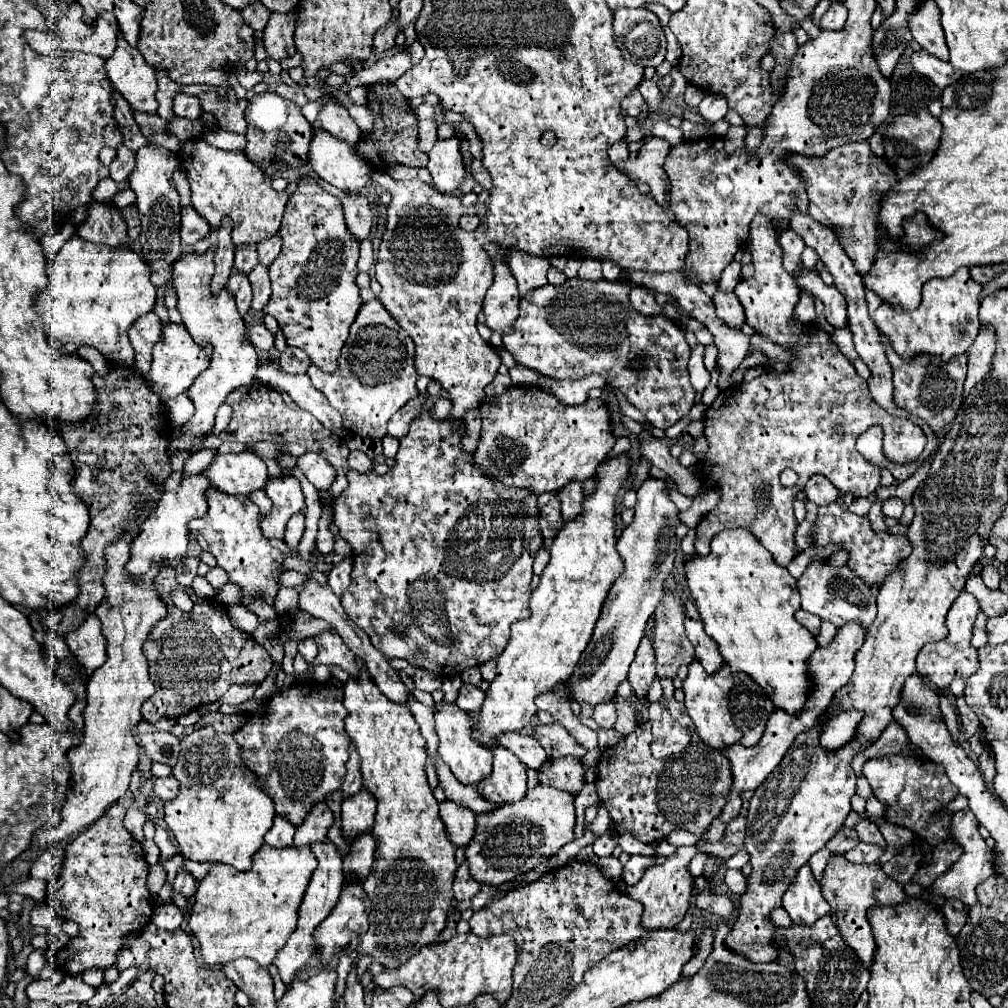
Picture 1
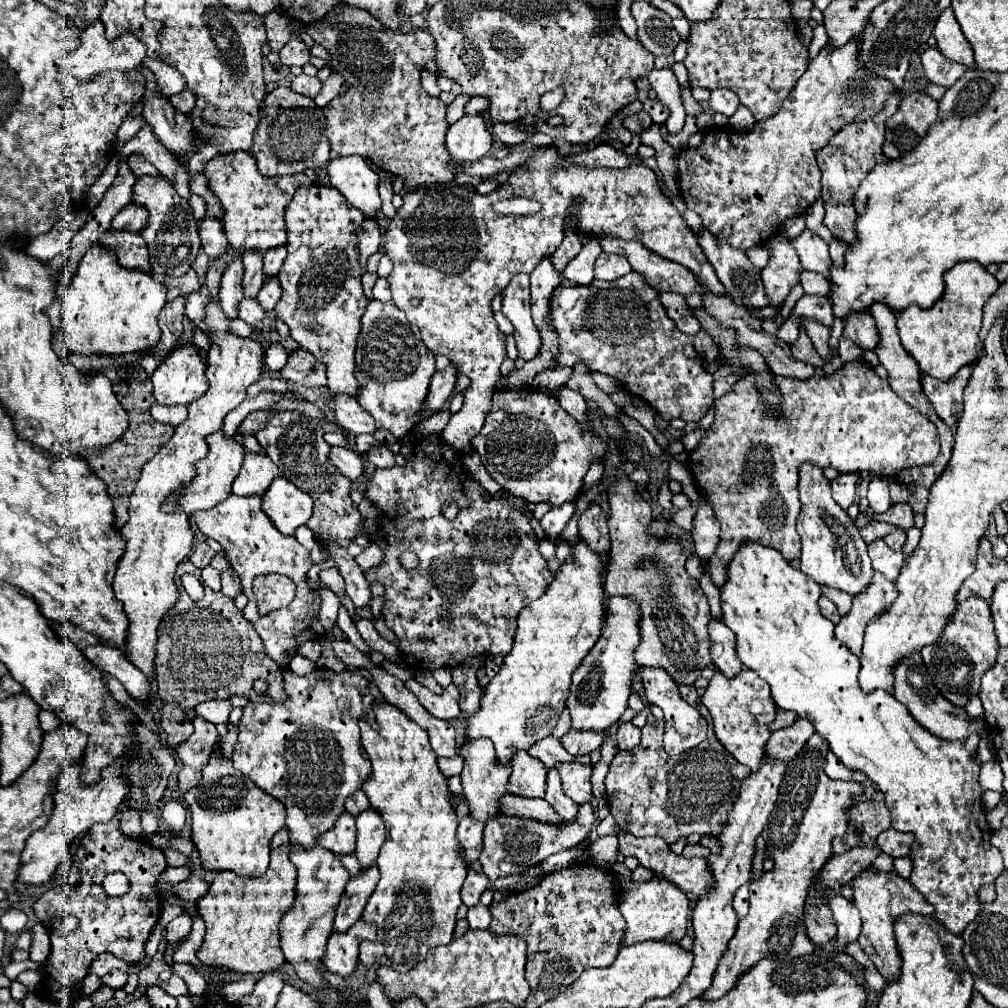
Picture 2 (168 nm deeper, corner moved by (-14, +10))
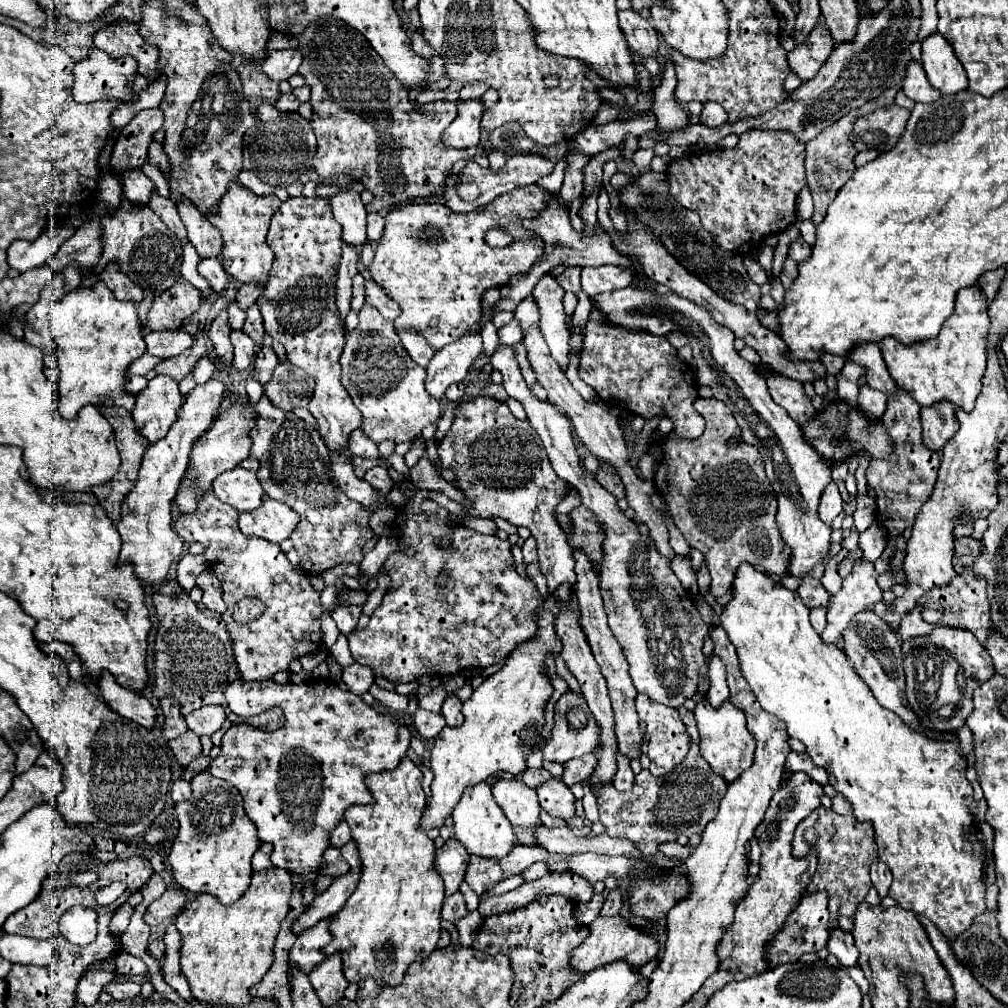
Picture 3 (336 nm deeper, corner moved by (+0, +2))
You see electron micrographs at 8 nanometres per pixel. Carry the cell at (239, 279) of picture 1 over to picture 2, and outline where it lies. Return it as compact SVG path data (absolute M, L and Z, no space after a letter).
M243 298L239 304L239 318L245 320L247 324L253 326L255 332L263 330L263 318L265 318L265 310L259 304L257 298Z

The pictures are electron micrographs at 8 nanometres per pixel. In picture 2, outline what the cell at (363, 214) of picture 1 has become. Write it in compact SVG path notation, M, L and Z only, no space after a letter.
M365 218L363 224L357 230L359 236L359 252L361 252L361 264L367 264L367 258L379 250L381 246L381 228L377 224L377 218Z

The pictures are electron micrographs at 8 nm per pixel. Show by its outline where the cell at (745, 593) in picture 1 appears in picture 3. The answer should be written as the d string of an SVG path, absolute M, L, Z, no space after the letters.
M743 564L737 570L733 600L719 616L719 626L725 628L735 644L741 672L761 708L783 720L789 736L807 746L811 760L827 770L829 784L849 800L853 816L859 822L873 824L879 860L885 862L893 874L889 896L905 910L927 916L943 936L953 942L985 912L986 894L982 872L986 856L977 840L977 828L969 810L973 788L965 778L967 762L959 750L959 740L929 738L883 708L869 686L857 676L845 652L841 652L837 644L823 642L813 630L809 624L809 608L801 602L797 592L775 584L751 564Z

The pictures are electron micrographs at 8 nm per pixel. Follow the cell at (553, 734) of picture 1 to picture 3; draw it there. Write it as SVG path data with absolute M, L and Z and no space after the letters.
M593 752L585 754L581 758L569 760L569 764L565 764L565 774L563 774L565 786L573 788L575 784L587 780L593 774L595 766L597 766L597 756L593 756Z

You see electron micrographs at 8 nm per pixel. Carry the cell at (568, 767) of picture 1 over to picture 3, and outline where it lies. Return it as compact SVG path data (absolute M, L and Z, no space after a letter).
M551 778L547 784L543 784L537 790L541 808L551 816L551 818L563 818L569 820L575 816L575 796L569 788L565 788L561 778Z

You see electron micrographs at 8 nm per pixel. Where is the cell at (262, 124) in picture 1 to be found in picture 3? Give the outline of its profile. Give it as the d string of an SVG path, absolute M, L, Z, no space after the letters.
M261 102L255 110L255 126L247 130L243 140L243 170L237 182L257 196L273 194L275 188L287 188L299 180L301 174L309 172L315 150L315 134L305 118L297 112L279 112L273 104Z

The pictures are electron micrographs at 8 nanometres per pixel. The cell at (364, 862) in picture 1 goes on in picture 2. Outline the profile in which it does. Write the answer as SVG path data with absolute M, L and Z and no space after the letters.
M377 864L369 868L361 868L357 876L349 878L345 894L341 896L341 902L335 910L335 924L333 928L337 932L345 932L355 920L361 918L361 912L367 904L367 898L375 890L375 884L379 882L379 868Z

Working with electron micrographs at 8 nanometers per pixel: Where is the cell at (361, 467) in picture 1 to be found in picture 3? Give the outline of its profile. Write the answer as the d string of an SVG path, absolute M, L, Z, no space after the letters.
M375 466L375 468L367 470L365 480L367 480L373 488L377 488L383 496L387 496L387 494L391 492L391 488L395 486L395 482L391 480L391 476L387 474L387 468L383 468L383 466Z

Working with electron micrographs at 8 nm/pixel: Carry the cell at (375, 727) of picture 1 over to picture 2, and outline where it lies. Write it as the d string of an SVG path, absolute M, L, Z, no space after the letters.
M375 700L373 712L379 726L377 730L373 730L367 718L359 720L361 744L371 760L371 776L363 784L363 792L367 792L371 806L383 814L387 840L377 858L377 866L381 870L379 884L361 916L363 920L377 924L377 938L373 942L365 940L361 944L359 960L365 966L379 962L381 966L391 966L397 972L409 972L427 956L431 948L451 942L457 908L461 906L461 884L469 868L463 862L461 846L455 836L457 812L449 800L449 786L437 766L437 754L429 746L427 732L389 702Z

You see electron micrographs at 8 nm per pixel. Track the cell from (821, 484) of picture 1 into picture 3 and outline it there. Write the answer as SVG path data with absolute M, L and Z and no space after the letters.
M831 480L819 500L819 518L825 520L825 524L831 524L841 514L841 508L843 508L841 494L839 494L835 482Z

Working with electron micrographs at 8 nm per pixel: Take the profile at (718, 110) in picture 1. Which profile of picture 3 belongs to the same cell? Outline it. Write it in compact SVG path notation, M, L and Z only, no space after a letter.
M705 102L703 112L701 112L701 124L709 128L717 128L725 122L727 122L727 112L717 102Z

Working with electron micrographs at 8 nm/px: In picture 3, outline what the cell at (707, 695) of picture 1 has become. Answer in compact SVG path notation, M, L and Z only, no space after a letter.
M703 700L695 708L695 718L699 726L699 736L701 736L701 742L699 742L701 756L709 762L715 774L719 774L721 778L727 780L727 784L731 784L741 776L741 772L745 772L753 764L755 744L753 744L753 736L749 736L749 730L745 728L743 712L737 712L737 708L733 708L727 702L719 710L715 710L707 700Z

